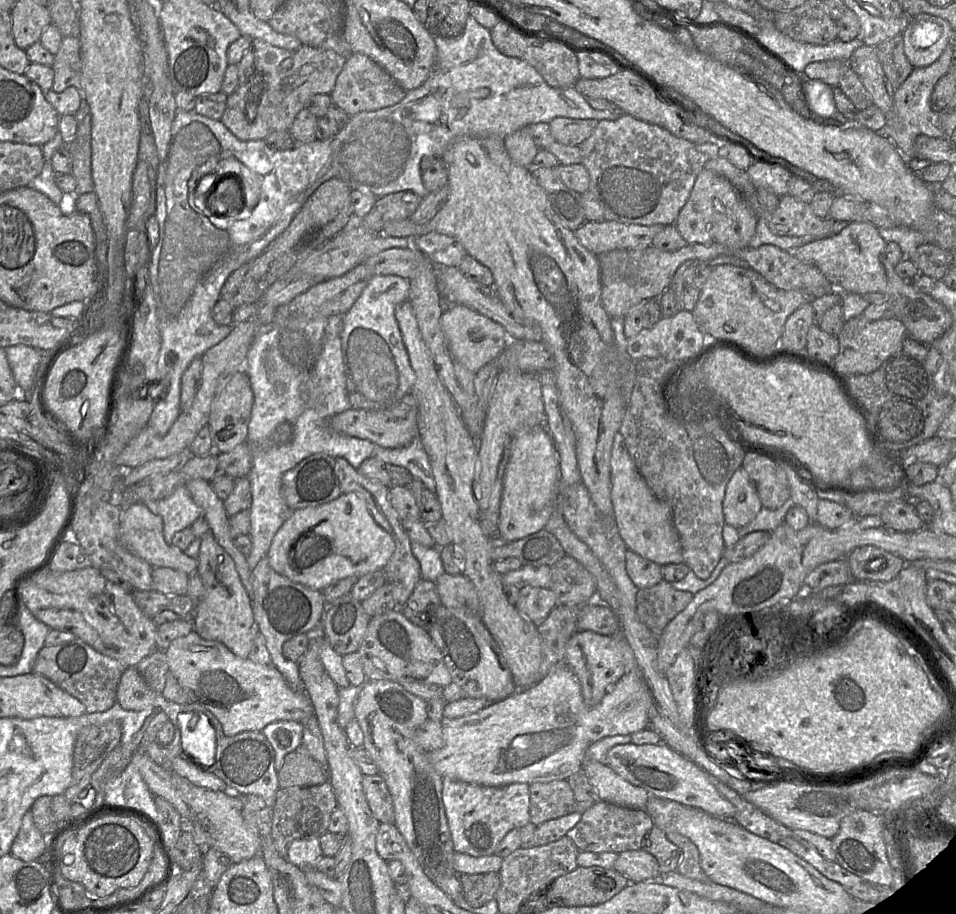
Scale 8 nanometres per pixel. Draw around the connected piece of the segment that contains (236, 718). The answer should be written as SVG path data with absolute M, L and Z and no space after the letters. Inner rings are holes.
M194 629L188 635L174 639L164 653L169 672L185 690L190 703L202 705L212 713L221 725L225 736L233 736L245 731L262 731L266 725L276 721L304 723L314 715L314 708L305 691L291 688L274 666L261 665L248 658L239 658L223 643L205 640Z

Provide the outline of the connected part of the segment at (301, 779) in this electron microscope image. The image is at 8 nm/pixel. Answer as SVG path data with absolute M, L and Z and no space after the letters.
M302 744L285 756L277 773L280 788L316 786L328 780L328 770Z

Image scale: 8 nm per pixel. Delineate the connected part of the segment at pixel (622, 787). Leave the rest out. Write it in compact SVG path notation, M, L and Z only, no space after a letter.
M585 754L583 770L601 801L628 808L645 808L648 792L632 785L608 765L586 759Z

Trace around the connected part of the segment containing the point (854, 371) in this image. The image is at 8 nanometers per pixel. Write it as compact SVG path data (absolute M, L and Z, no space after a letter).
M863 314L845 321L838 335L839 353L833 363L845 377L870 374L876 371L888 358L900 352L907 336L905 325L897 318L870 321Z

